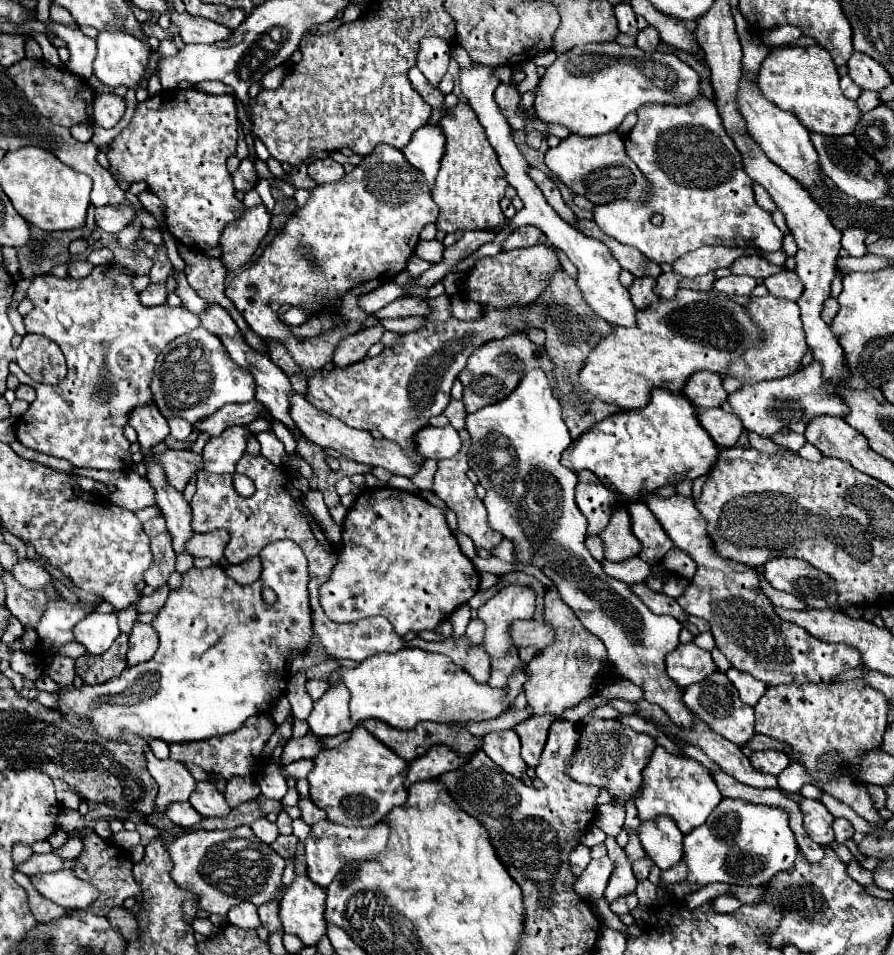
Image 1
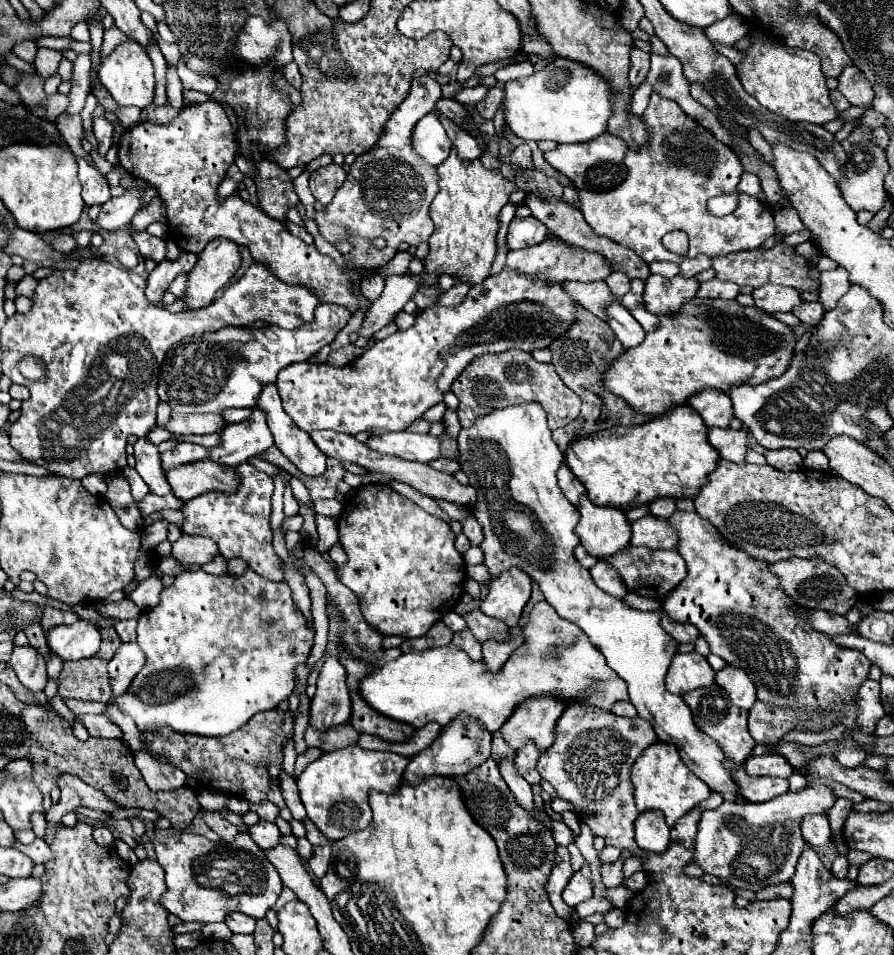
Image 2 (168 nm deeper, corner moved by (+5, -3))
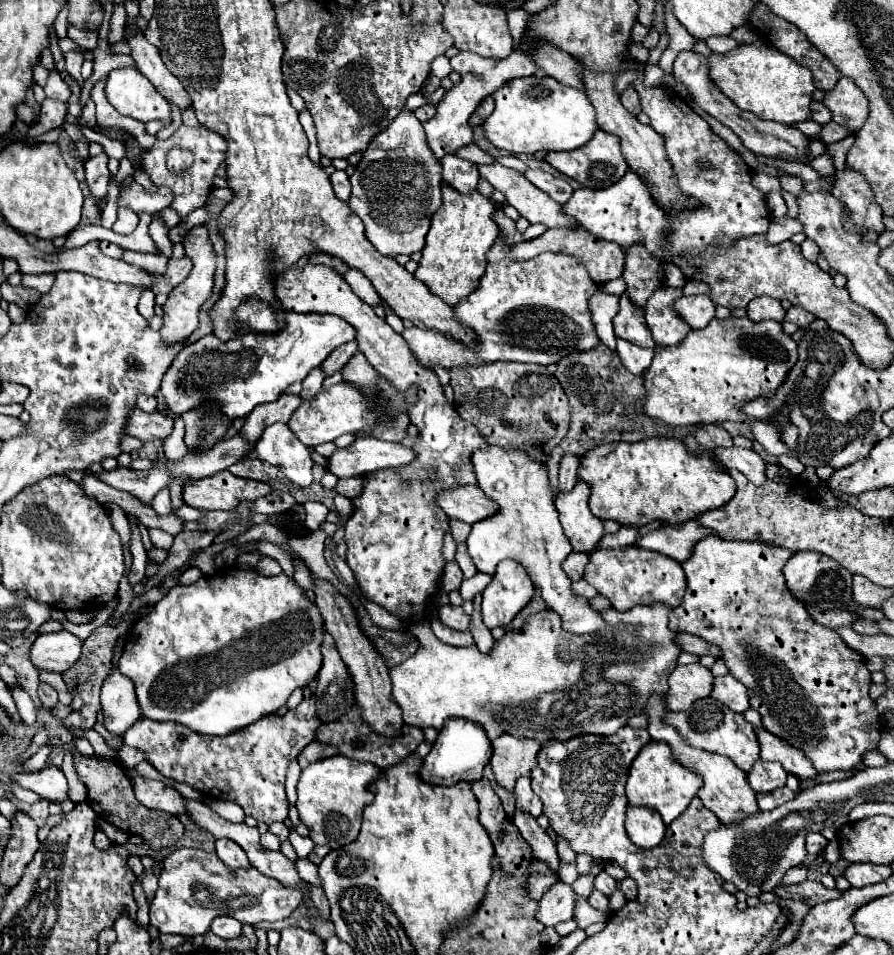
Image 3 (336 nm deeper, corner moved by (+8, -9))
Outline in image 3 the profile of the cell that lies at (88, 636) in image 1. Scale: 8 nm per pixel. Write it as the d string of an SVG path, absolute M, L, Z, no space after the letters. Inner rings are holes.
M67 630L39 634L31 646L31 662L39 670L65 672L83 654L83 640Z

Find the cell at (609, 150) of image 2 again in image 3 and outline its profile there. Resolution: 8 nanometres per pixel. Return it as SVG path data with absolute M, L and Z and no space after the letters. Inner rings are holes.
M597 130L595 136L591 138L591 142L587 142L585 146L581 146L573 152L547 152L545 162L549 162L561 174L577 180L585 188L609 188L615 182L619 182L621 176L629 168L623 154L621 154L619 138L613 136L613 134L607 134L603 130Z

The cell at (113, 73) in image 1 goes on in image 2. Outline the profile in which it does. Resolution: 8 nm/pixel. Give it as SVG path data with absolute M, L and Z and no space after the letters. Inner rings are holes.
M126 40L120 46L116 46L116 50L102 62L98 76L100 76L102 86L112 94L112 98L120 106L136 106L136 108L142 110L153 102L155 77L152 60L148 58L148 54L136 42Z

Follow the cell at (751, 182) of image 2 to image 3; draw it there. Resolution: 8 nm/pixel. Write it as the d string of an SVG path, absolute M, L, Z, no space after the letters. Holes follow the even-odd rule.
M755 172L753 174L753 186L757 186L757 190L761 190L761 192L771 192L771 190L775 190L777 188L777 178L775 176L767 176L767 174L759 174L759 172Z

